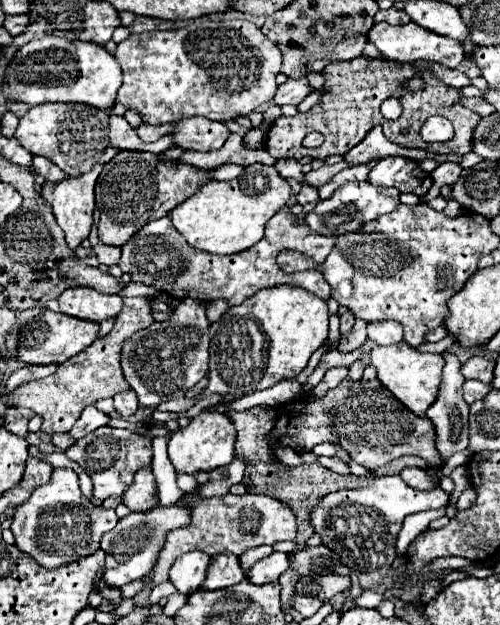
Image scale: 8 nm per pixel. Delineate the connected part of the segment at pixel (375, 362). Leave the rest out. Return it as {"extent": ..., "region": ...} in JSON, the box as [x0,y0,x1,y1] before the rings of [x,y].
{"extent":[370,342,444,416],"region":[[[398,342],[392,346],[376,346],[370,350],[370,366],[376,368],[378,380],[414,414],[426,416],[428,406],[434,402],[434,396],[438,392],[438,384],[442,380],[442,366],[444,358],[442,354],[432,352],[420,352],[416,348],[410,348],[408,342]]]}

